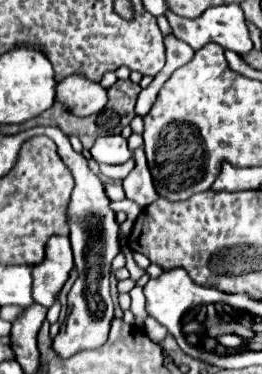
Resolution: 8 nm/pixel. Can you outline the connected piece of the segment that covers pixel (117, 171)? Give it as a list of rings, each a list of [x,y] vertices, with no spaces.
[[[129,160],[129,162],[125,162],[123,166],[119,164],[119,166],[109,166],[109,164],[99,164],[99,168],[101,168],[101,172],[105,174],[105,176],[109,176],[109,178],[115,178],[115,180],[123,180],[131,170],[133,170],[133,166],[135,166],[135,160]]]

